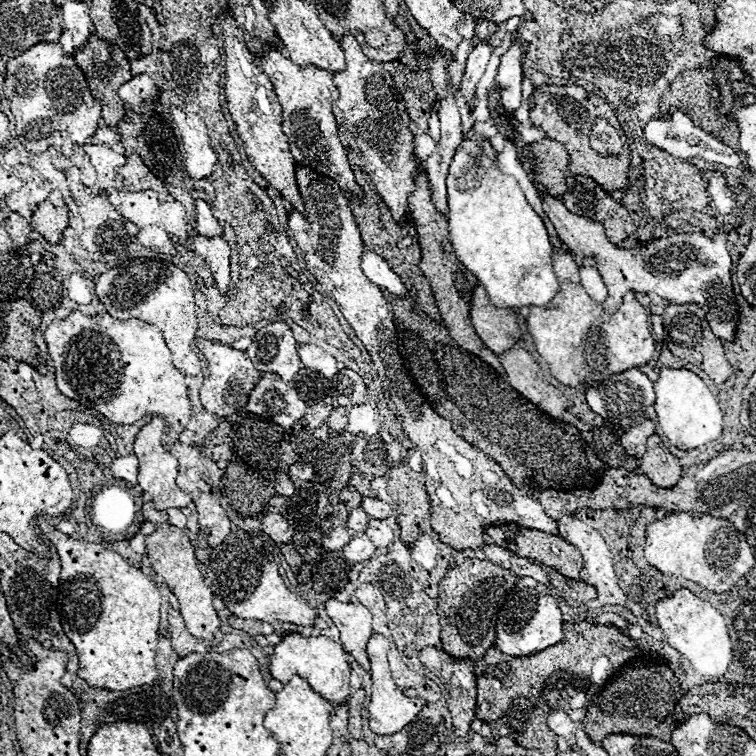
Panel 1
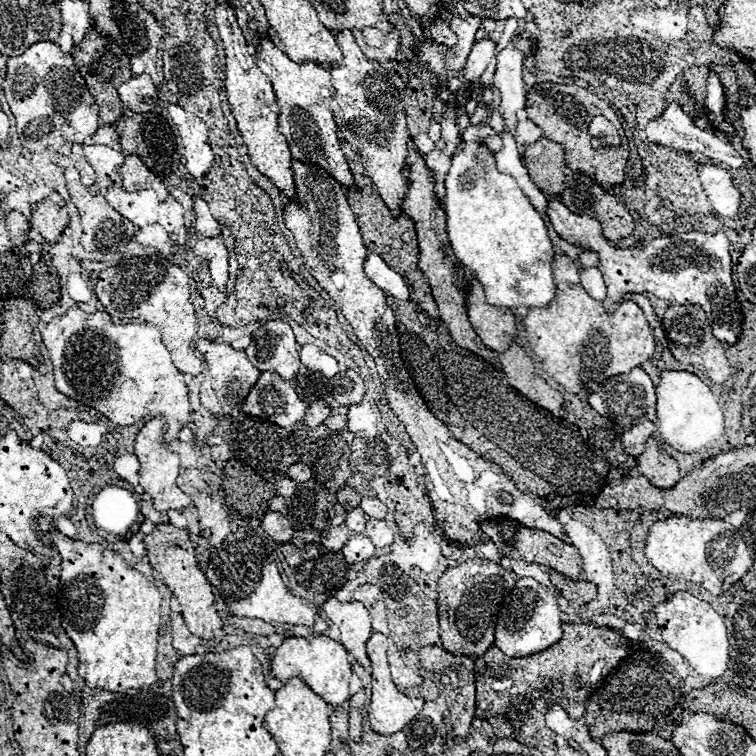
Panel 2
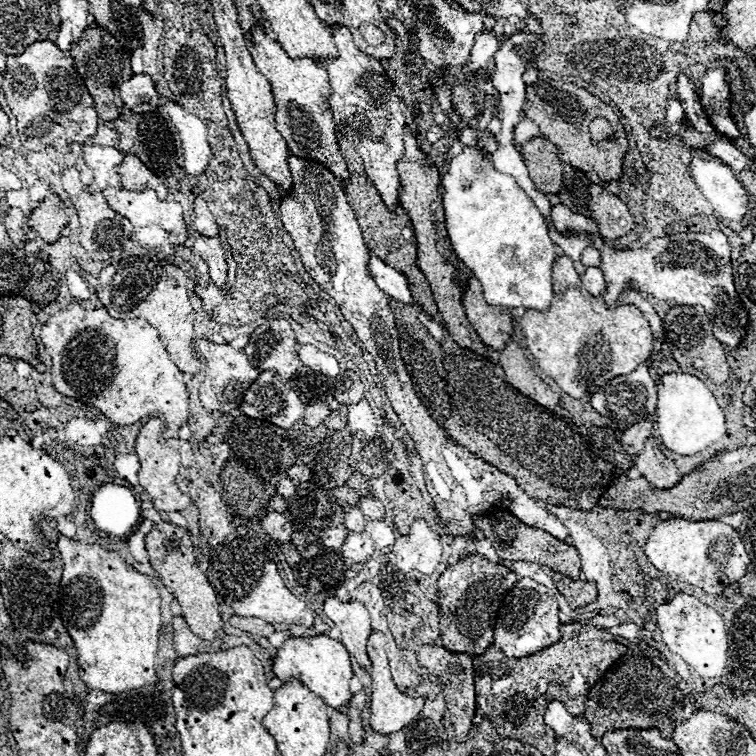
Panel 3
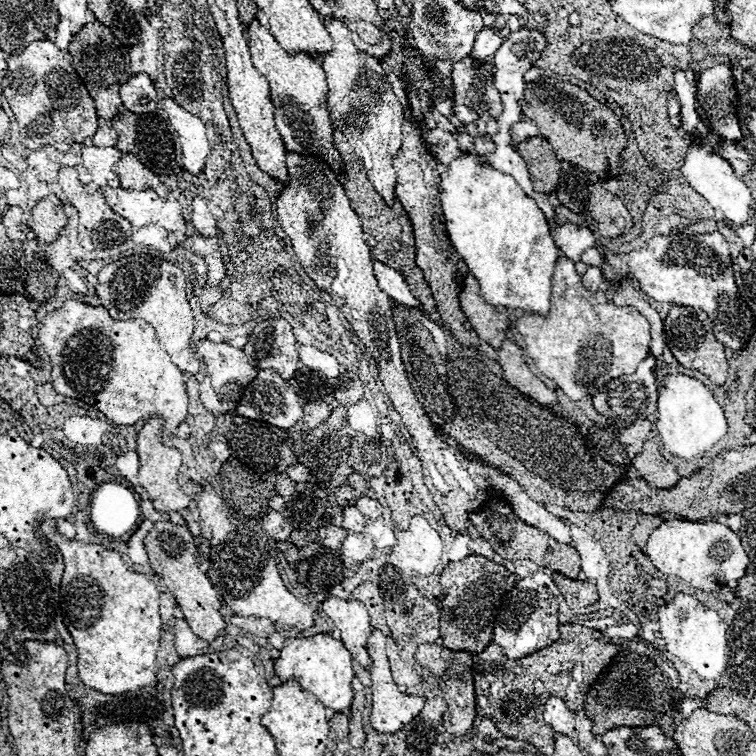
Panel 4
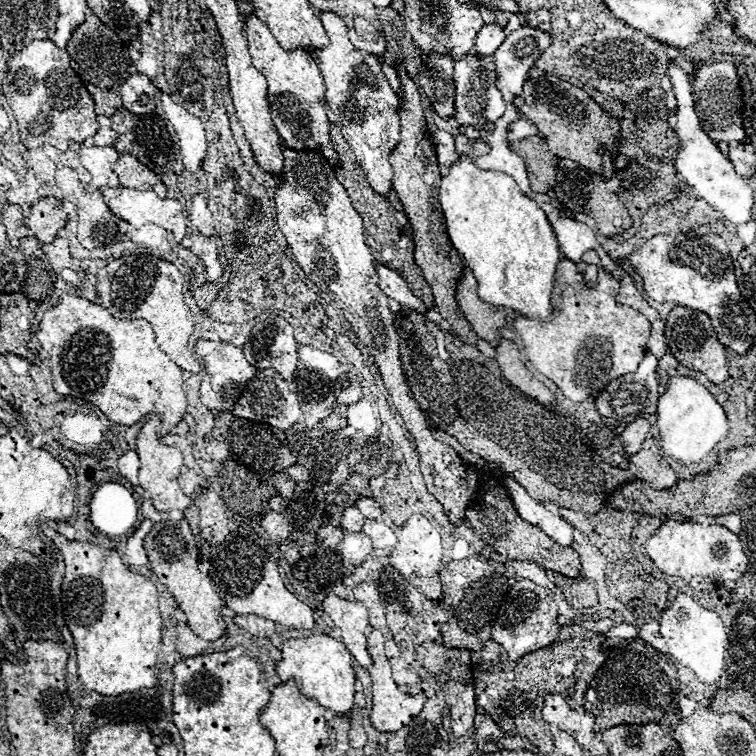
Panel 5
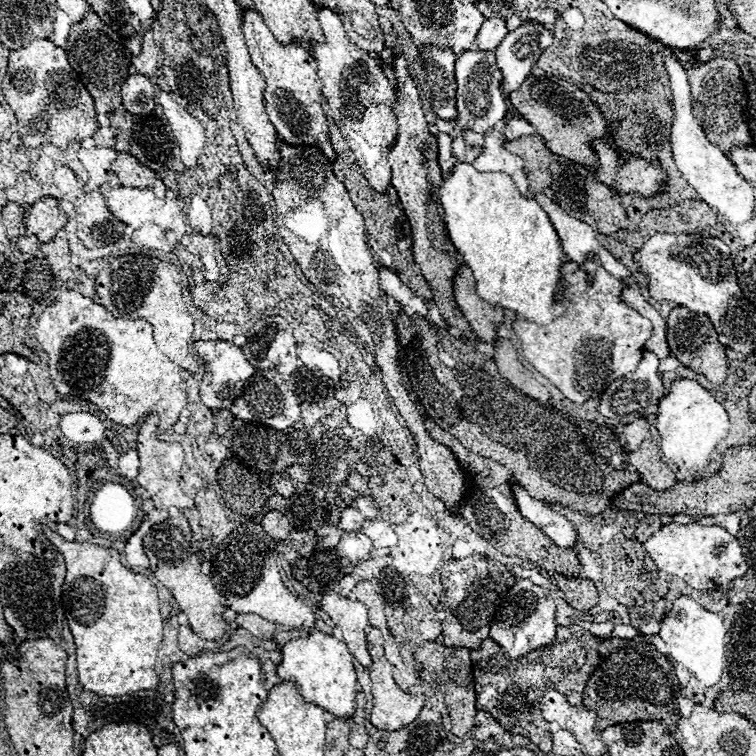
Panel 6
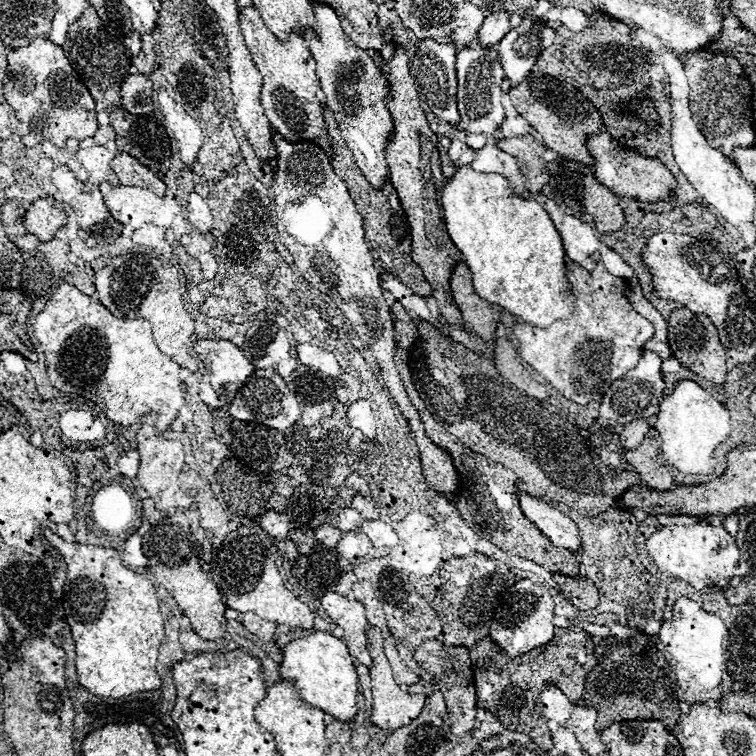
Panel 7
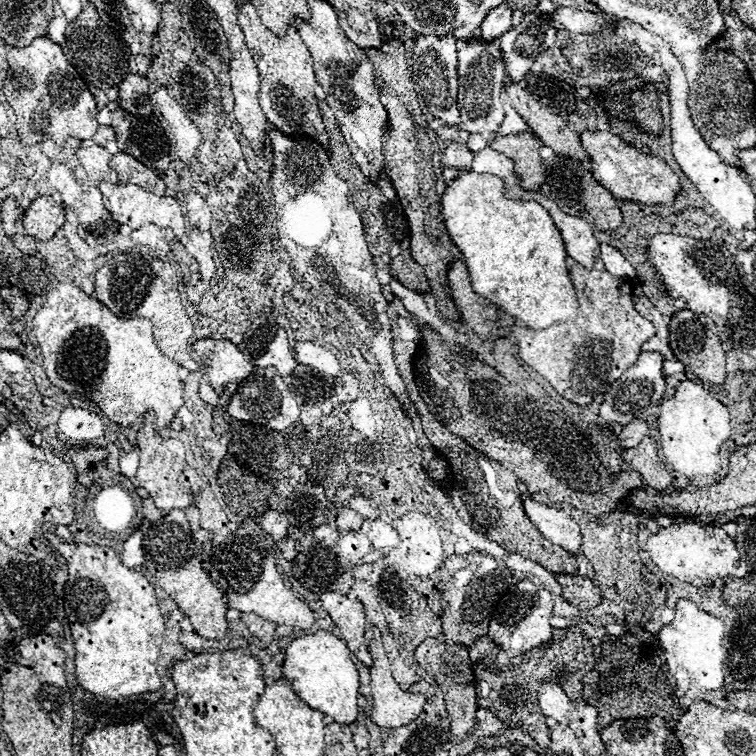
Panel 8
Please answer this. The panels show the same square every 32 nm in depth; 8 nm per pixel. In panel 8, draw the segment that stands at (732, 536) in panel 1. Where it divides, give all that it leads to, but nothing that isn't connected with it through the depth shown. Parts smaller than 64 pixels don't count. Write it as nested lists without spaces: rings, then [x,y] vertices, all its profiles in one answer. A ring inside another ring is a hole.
[[[672,524],[652,534],[646,542],[646,550],[662,574],[684,580],[696,588],[712,586],[712,582],[732,578],[732,576],[744,578],[748,572],[746,562],[738,554],[736,542],[722,528],[716,528],[716,526]],[[704,582],[710,582],[710,584],[704,584]]]

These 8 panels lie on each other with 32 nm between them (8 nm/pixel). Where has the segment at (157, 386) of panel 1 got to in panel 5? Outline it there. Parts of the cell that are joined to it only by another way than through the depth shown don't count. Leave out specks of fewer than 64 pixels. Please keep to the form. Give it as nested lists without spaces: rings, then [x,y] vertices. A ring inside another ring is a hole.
[[[64,294],[60,304],[48,310],[40,320],[36,338],[50,356],[52,386],[58,394],[92,402],[106,414],[108,420],[122,426],[134,426],[142,416],[158,414],[162,420],[162,430],[170,432],[184,418],[188,398],[186,390],[182,388],[184,384],[182,370],[168,358],[168,354],[160,350],[160,346],[156,344],[154,328],[142,318],[118,320],[100,304],[92,304],[76,294],[72,296]]]

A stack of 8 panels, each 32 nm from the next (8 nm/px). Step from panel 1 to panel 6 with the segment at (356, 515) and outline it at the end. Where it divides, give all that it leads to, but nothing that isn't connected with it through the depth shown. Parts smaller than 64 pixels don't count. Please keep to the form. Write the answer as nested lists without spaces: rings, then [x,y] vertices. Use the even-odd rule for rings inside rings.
[[[356,508],[342,510],[340,524],[338,524],[340,530],[344,530],[344,532],[360,532],[362,524],[364,524],[364,516]]]

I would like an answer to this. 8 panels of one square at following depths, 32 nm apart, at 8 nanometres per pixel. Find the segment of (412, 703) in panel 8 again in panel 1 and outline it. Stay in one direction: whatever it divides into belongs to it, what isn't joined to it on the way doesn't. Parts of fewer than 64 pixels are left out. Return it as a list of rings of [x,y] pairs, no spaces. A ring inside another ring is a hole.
[[[374,634],[368,640],[368,660],[370,660],[370,676],[372,676],[372,698],[368,704],[368,720],[370,720],[370,730],[378,736],[388,736],[388,734],[400,732],[406,724],[410,724],[416,718],[416,714],[426,704],[422,698],[404,696],[398,690],[398,686],[394,684],[394,680],[390,678],[390,666],[386,660],[388,646],[390,646],[390,642],[382,634]]]

